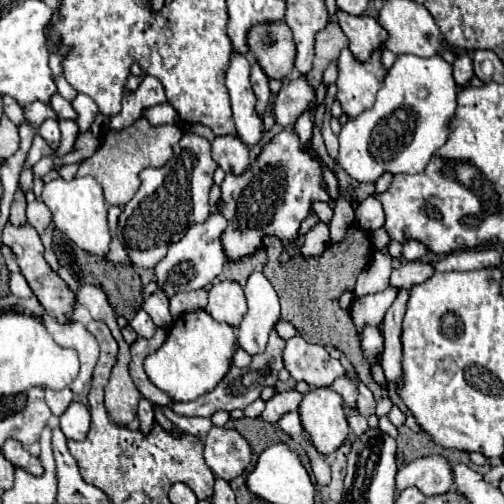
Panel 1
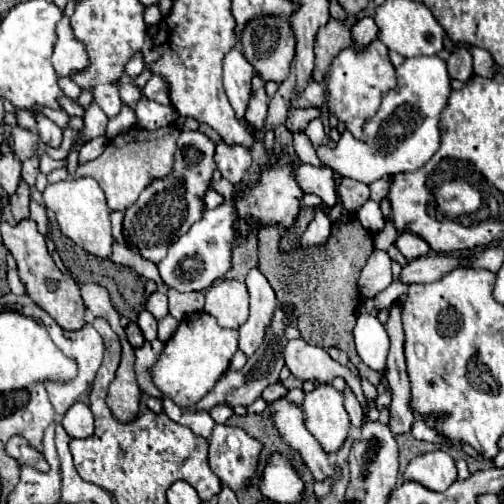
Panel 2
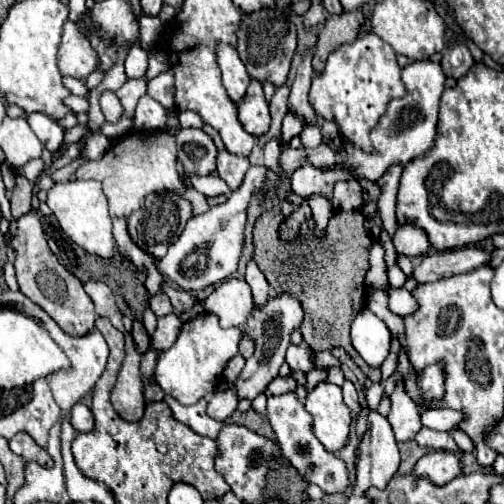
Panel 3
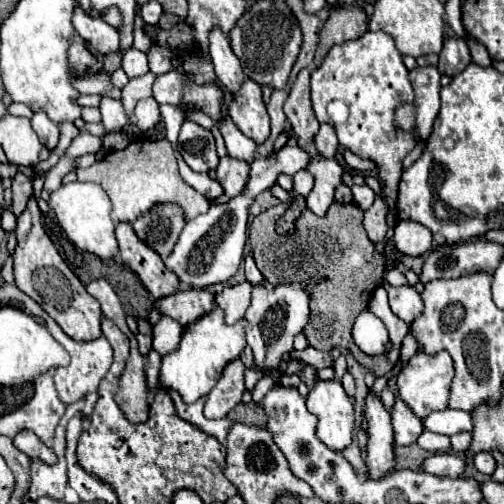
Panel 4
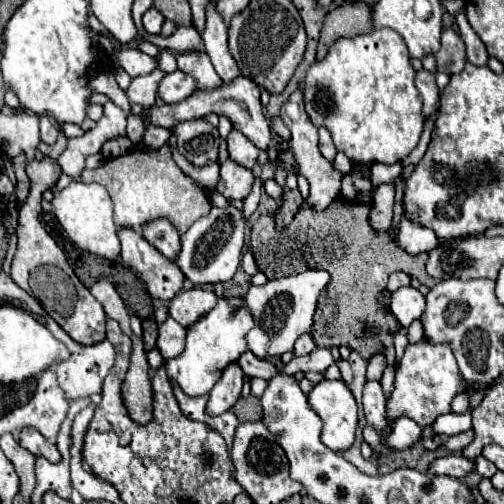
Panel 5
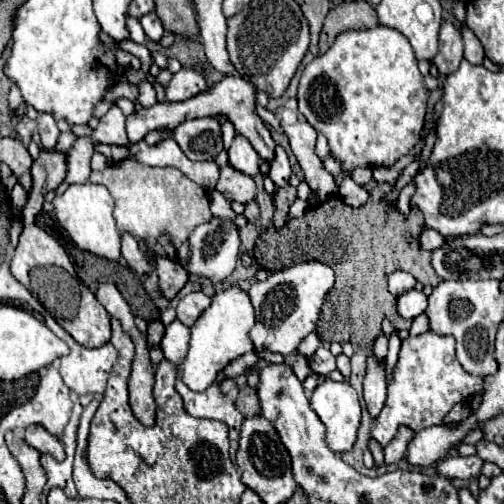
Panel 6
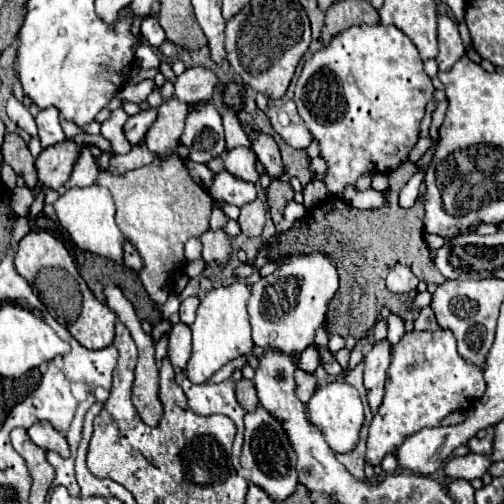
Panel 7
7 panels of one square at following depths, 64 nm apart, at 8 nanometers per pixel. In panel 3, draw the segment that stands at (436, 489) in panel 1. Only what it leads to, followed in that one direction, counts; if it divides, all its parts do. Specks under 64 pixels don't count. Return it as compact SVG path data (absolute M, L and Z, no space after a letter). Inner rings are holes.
M434 450L424 454L412 470L414 476L428 476L432 484L448 484L448 480L454 480L462 474L460 460L456 454L446 450Z

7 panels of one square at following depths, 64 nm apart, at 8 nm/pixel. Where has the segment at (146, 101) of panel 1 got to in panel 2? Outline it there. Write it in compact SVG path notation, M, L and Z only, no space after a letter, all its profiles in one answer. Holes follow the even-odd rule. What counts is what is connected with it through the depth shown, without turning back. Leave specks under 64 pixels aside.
M152 76L146 86L142 88L142 96L148 98L148 100L154 100L154 102L160 102L160 104L170 104L170 98L168 98L168 86L166 82L160 78L160 76ZM124 104L120 114L110 118L108 128L106 128L106 138L114 138L114 136L118 136L118 134L122 134L134 126L136 126L136 112L134 112L134 108Z

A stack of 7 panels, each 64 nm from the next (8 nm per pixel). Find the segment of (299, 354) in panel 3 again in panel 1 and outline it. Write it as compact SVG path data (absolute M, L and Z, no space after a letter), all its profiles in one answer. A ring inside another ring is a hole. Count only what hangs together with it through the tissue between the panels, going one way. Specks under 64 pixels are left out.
M302 336L286 340L284 368L294 380L304 380L314 388L330 386L338 376L346 372L338 360L330 358L324 346L310 344Z

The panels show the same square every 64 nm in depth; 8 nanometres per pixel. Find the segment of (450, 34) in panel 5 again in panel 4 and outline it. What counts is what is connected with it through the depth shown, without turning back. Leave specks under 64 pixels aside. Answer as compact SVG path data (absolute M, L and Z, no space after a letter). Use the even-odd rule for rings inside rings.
M446 38L444 48L440 52L438 70L450 78L458 76L472 62L470 50L462 38Z

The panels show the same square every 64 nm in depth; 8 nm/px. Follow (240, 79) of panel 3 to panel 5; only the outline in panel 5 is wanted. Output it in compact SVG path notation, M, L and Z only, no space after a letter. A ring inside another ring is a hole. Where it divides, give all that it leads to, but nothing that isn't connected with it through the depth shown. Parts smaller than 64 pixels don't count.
M208 6L206 12L206 30L202 34L202 40L206 54L210 56L212 66L216 68L216 74L222 78L222 82L228 84L228 80L236 80L236 76L240 76L240 70L228 52L228 28L212 6Z

